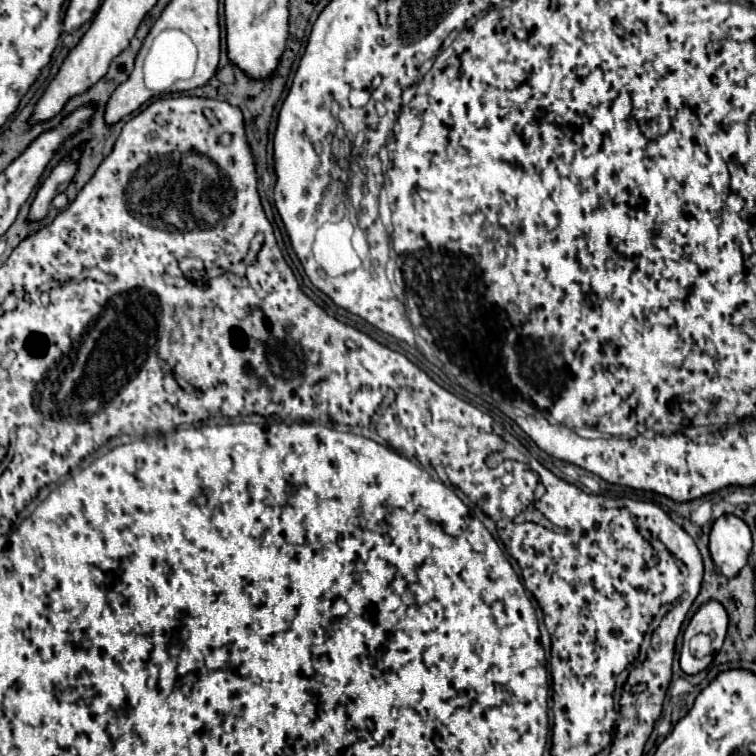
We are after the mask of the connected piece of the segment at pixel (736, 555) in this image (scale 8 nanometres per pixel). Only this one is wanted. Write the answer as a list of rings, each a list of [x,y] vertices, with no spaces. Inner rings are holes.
[[[722,515],[710,531],[710,555],[726,577],[736,577],[746,565],[752,547],[750,527],[736,515]]]

